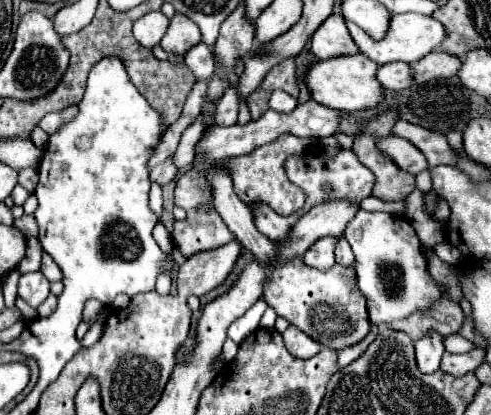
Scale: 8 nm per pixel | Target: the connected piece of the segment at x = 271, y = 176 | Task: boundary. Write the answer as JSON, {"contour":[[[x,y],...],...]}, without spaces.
{"contour":[[[285,135],[269,145],[263,145],[261,149],[255,149],[248,155],[229,157],[229,168],[233,183],[235,183],[237,197],[241,197],[241,201],[245,201],[247,205],[265,203],[279,215],[291,215],[297,209],[301,209],[305,203],[305,193],[301,193],[301,189],[289,181],[289,177],[285,173],[285,159],[293,153],[303,153],[307,145],[317,145],[316,141]]]}

